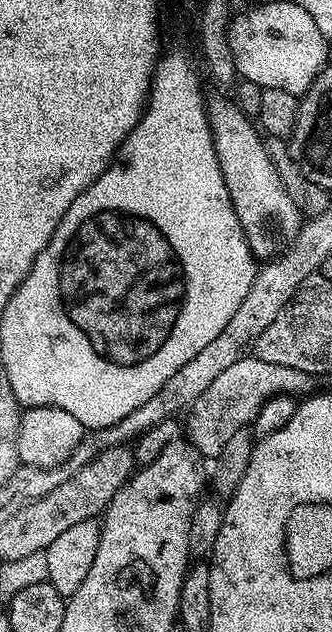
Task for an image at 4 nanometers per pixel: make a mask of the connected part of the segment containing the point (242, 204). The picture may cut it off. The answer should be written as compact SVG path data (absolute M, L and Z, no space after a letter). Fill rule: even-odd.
M217 94L207 104L209 125L213 128L213 145L223 170L223 182L227 182L231 206L245 231L249 248L258 261L268 262L280 256L290 241L296 238L303 225L303 213L299 206L295 206L291 194L287 194L279 178L279 170L275 170L275 162L271 162L271 154L265 145L266 137L259 131L258 125L244 116L240 108L230 101L229 105L224 99L228 100L224 95Z

